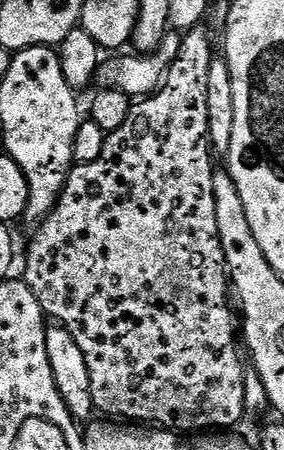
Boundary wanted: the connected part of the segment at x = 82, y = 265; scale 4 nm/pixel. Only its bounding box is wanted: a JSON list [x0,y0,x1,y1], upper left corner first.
[24,26,246,434]

